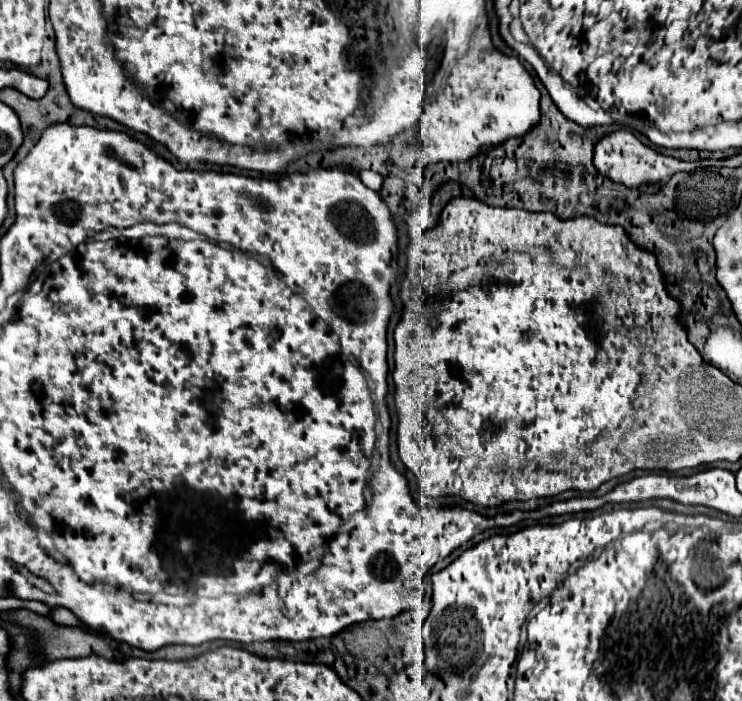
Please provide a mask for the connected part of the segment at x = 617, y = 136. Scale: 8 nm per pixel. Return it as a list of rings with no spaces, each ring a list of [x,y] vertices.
[[[613,131],[607,133],[593,151],[593,163],[601,175],[607,175],[609,179],[623,183],[625,187],[639,187],[641,183],[655,183],[655,181],[667,181],[677,171],[689,171],[689,161],[679,161],[675,157],[667,157],[663,153],[657,153],[655,149],[643,145],[631,131]]]

